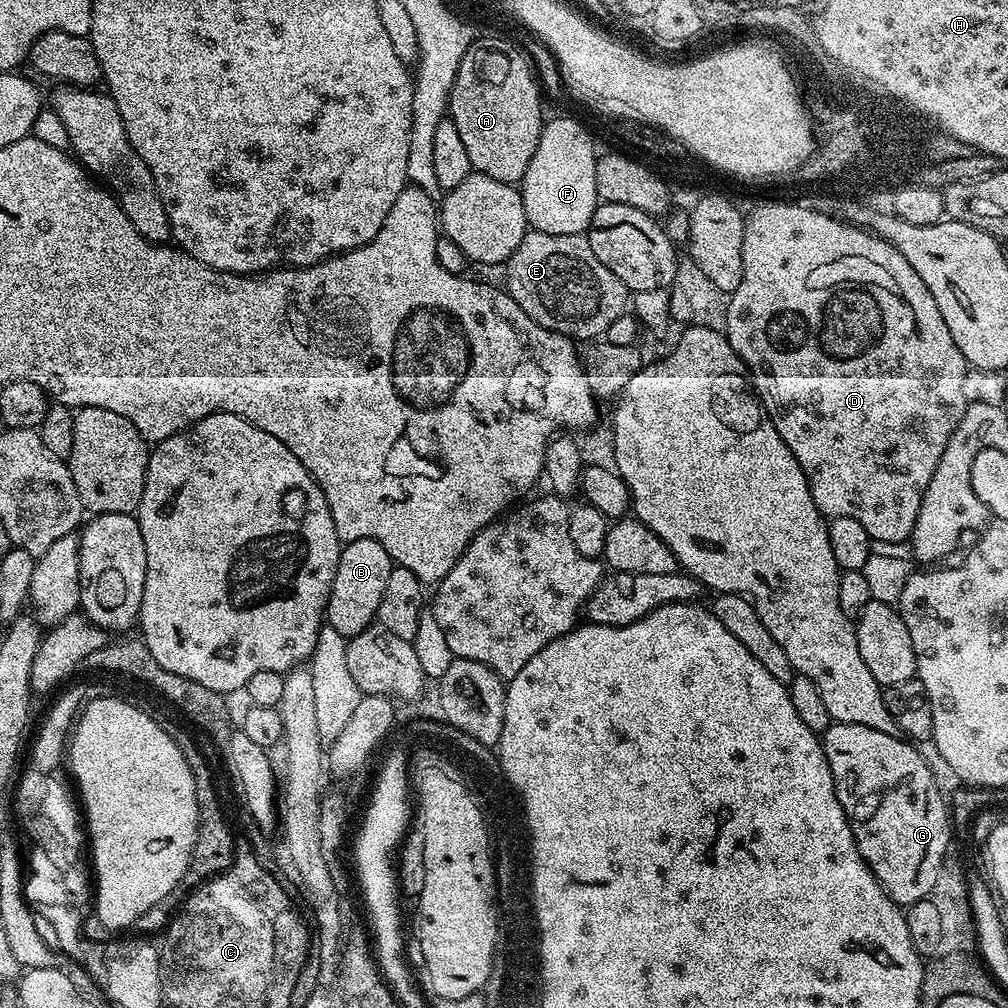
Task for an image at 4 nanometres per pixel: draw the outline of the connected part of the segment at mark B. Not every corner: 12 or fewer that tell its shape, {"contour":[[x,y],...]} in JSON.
{"contour":[[374,538],[340,549],[327,627],[373,627],[393,567]]}

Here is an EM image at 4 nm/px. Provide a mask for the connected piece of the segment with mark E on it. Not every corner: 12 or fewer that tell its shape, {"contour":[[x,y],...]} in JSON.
{"contour":[[529,230],[506,291],[551,332],[603,337],[630,304],[584,234]]}

